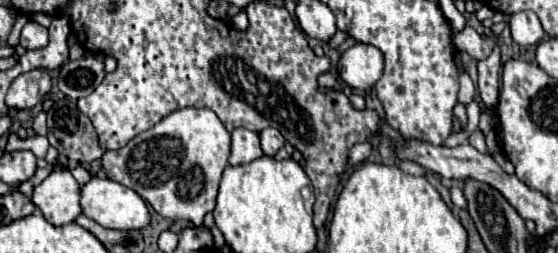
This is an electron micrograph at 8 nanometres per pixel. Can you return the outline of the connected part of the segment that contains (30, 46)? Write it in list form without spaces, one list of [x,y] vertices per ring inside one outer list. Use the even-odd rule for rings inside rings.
[[[30,20],[20,34],[20,46],[24,46],[26,50],[38,50],[48,46],[48,30],[44,26],[40,26],[38,22]]]

